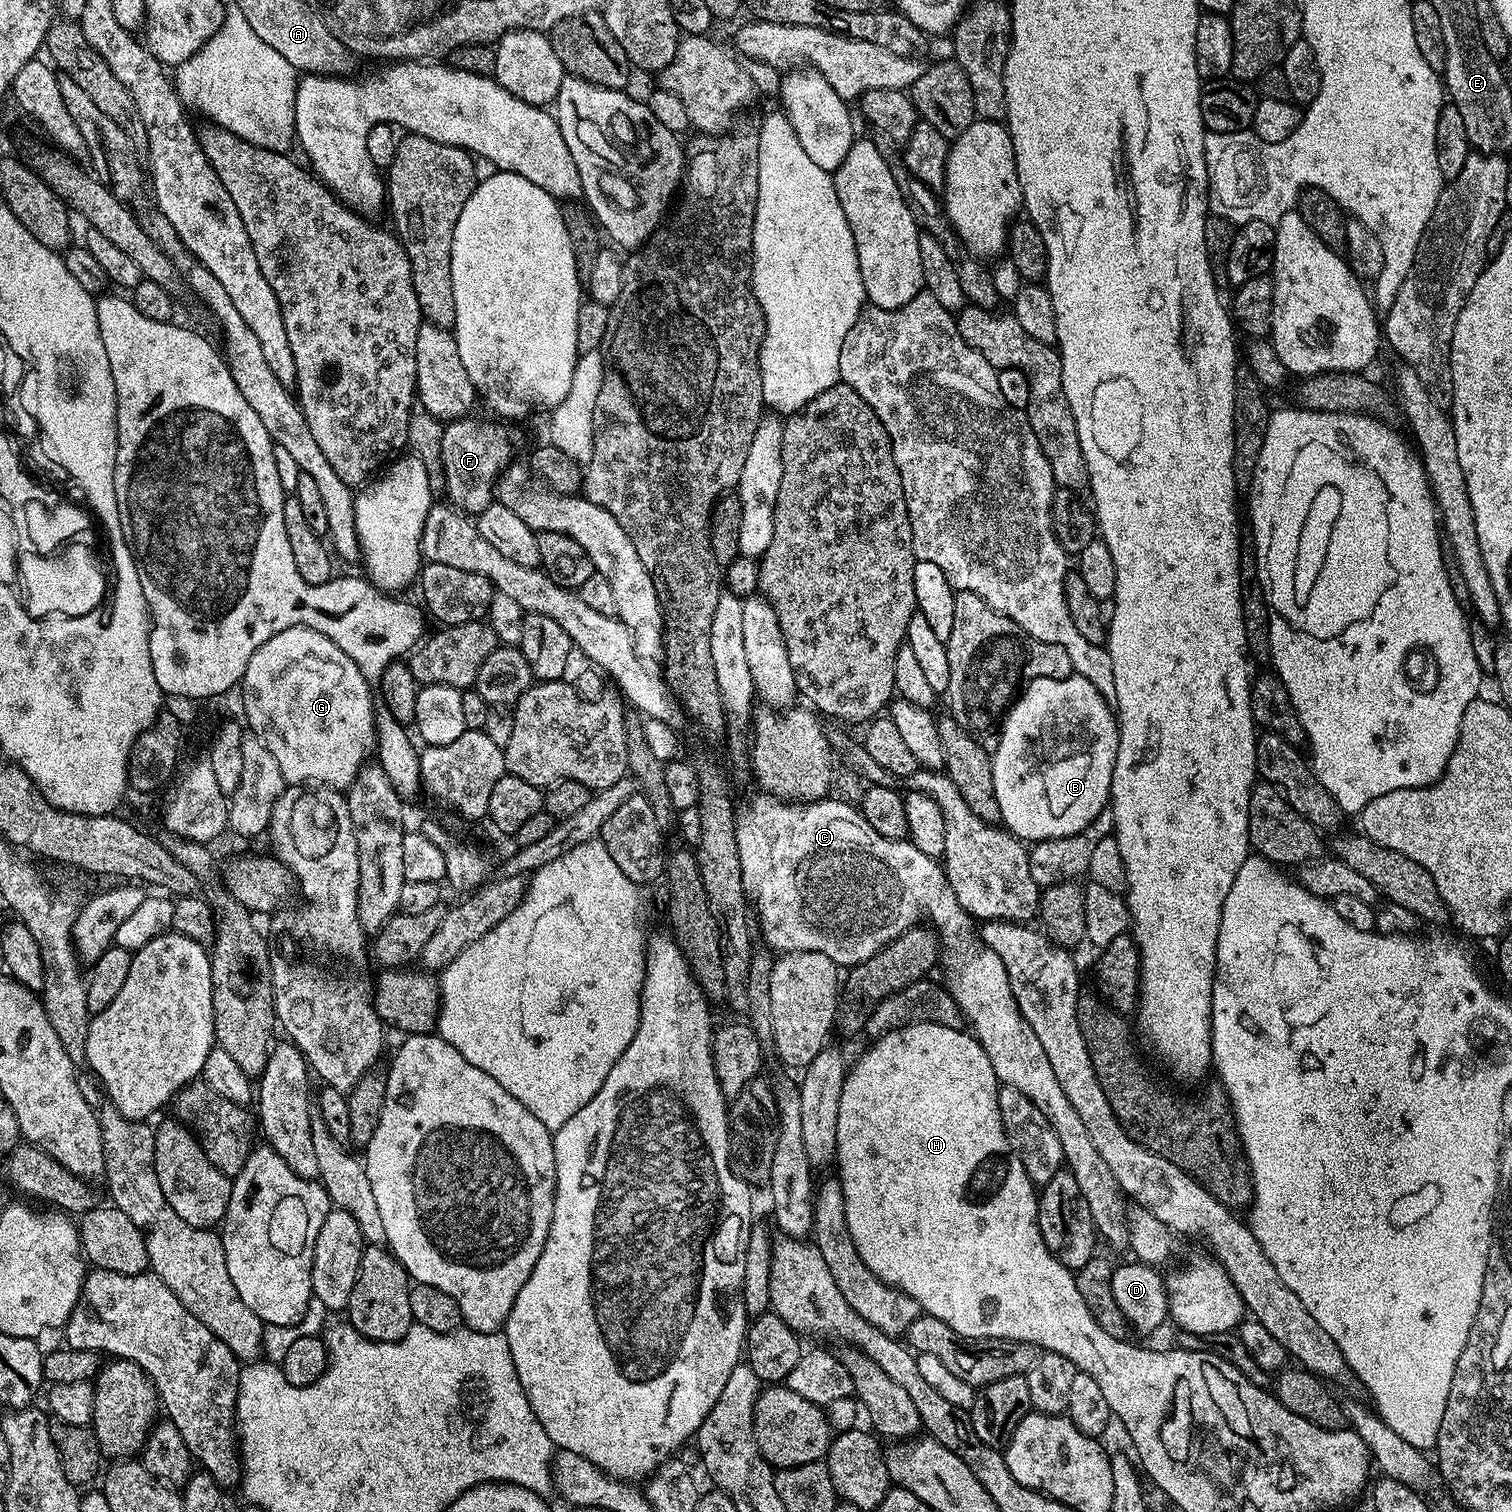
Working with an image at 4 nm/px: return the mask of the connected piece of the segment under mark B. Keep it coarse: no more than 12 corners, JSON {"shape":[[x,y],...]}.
{"shape":[[1086,678],[1031,680],[991,753],[1003,827],[1078,834],[1120,726]]}

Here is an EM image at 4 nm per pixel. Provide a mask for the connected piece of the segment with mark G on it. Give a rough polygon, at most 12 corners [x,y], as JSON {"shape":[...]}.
{"shape":[[326,634],[269,636],[246,724],[289,785],[346,790],[373,689]]}

